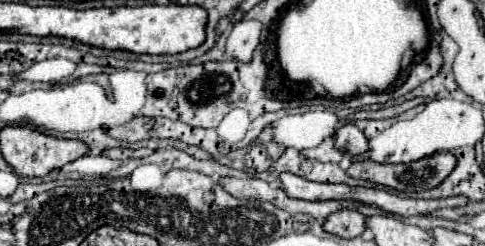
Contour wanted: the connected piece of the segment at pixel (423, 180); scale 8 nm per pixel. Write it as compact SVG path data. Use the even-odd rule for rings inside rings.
M434 153L430 157L406 163L390 165L376 161L358 161L346 171L350 177L366 179L396 191L424 191L438 187L456 167L456 157L452 153Z

